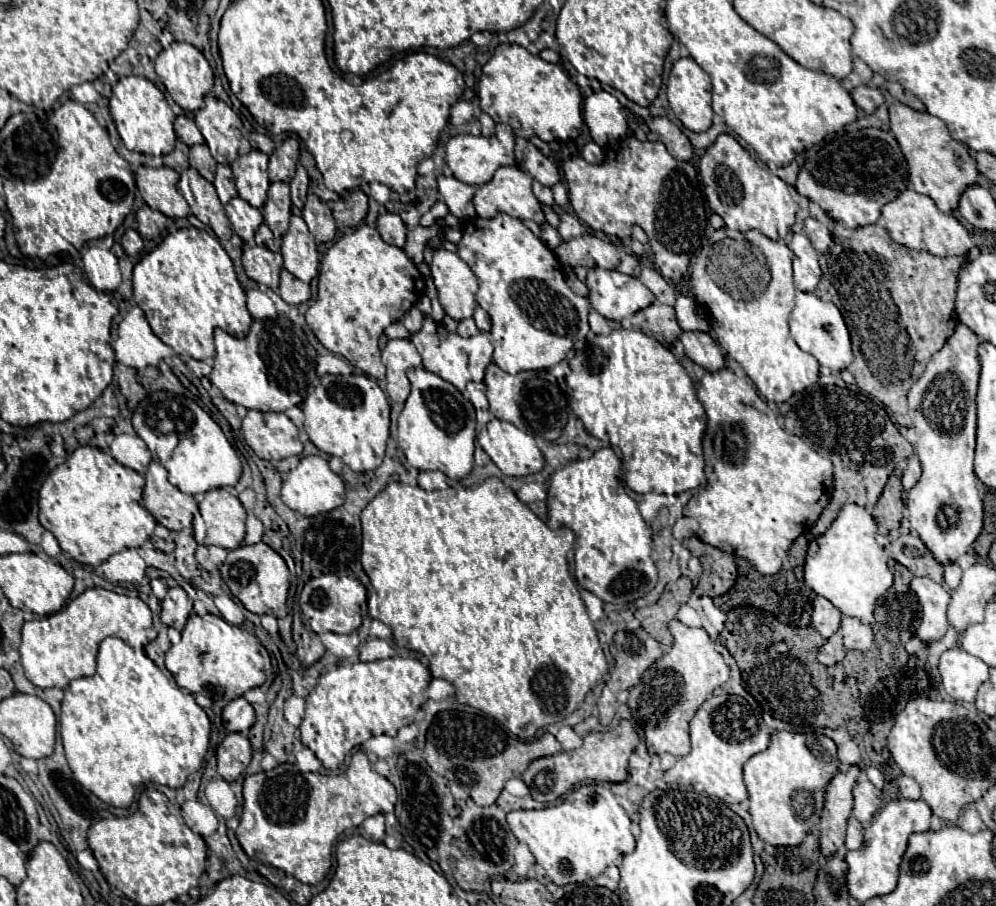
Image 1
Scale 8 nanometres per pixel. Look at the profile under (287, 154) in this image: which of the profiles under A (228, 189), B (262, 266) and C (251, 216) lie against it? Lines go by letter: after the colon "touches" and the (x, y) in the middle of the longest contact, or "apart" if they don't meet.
A: apart
B: apart
C: apart

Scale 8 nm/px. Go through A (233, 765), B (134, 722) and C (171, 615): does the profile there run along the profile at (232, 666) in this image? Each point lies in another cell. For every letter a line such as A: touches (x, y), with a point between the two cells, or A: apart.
A: apart
B: touches (178, 684)
C: touches (186, 622)

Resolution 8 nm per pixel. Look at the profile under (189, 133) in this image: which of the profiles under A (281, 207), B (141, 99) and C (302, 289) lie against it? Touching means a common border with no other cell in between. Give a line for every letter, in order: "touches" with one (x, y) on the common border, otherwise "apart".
A: apart
B: touches (173, 128)
C: apart

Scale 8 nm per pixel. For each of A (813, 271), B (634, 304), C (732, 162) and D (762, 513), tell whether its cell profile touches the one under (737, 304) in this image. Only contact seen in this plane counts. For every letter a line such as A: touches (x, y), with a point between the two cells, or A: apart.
A: touches (792, 266)
B: apart
C: touches (757, 230)
D: touches (756, 390)

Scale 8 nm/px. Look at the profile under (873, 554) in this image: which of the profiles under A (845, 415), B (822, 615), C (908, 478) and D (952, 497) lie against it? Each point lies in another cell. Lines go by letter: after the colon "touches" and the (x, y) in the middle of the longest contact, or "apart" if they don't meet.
A: touches (837, 515)
B: touches (831, 603)
C: apart
D: apart

